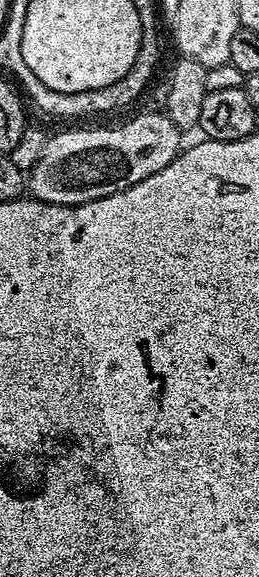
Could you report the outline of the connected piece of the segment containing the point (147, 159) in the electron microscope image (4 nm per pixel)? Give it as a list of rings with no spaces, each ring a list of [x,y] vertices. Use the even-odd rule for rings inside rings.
[[[159,113],[160,115],[136,115],[129,123],[124,123],[121,127],[92,127],[87,131],[84,125],[80,125],[77,131],[60,131],[56,136],[52,135],[47,140],[42,155],[38,157],[38,161],[33,165],[32,169],[26,175],[26,187],[30,192],[31,198],[40,199],[44,203],[53,203],[54,205],[66,205],[73,207],[79,203],[86,201],[94,201],[102,197],[110,197],[114,193],[118,193],[122,189],[130,189],[130,185],[138,185],[138,181],[146,181],[146,177],[150,177],[154,173],[158,173],[158,169],[166,169],[166,165],[170,165],[170,161],[174,161],[174,157],[179,155],[182,150],[180,144],[180,135],[182,135],[181,128],[174,125],[174,121],[170,121],[170,117],[166,113]]]

